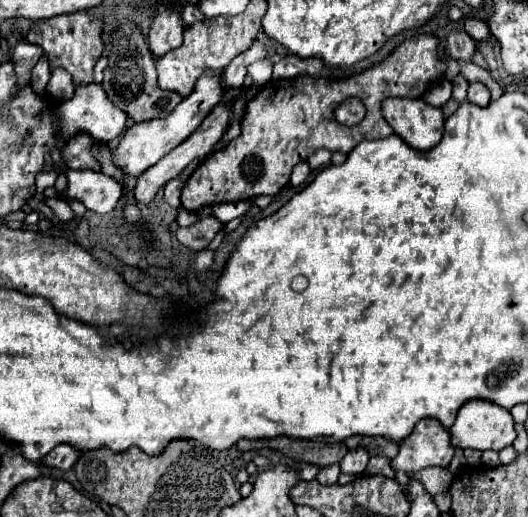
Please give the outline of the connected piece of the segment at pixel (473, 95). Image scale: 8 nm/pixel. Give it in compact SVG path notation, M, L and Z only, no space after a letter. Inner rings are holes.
M475 81L475 83L469 83L469 91L467 91L467 99L473 103L473 105L479 105L479 107L487 107L489 101L491 101L491 93L489 89Z

